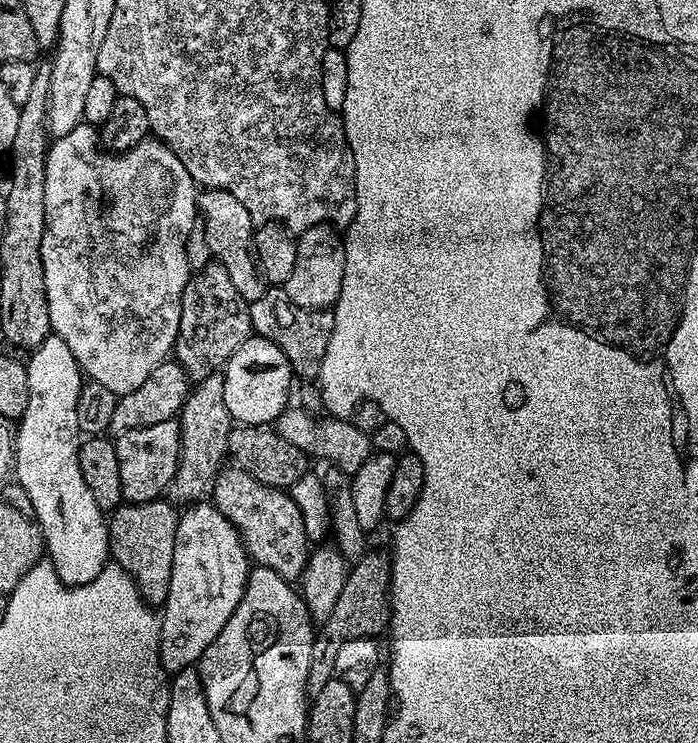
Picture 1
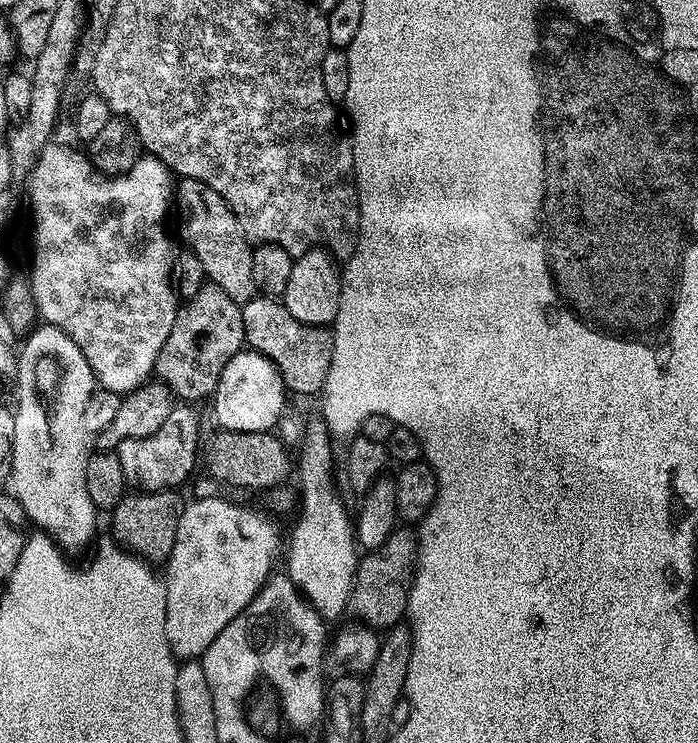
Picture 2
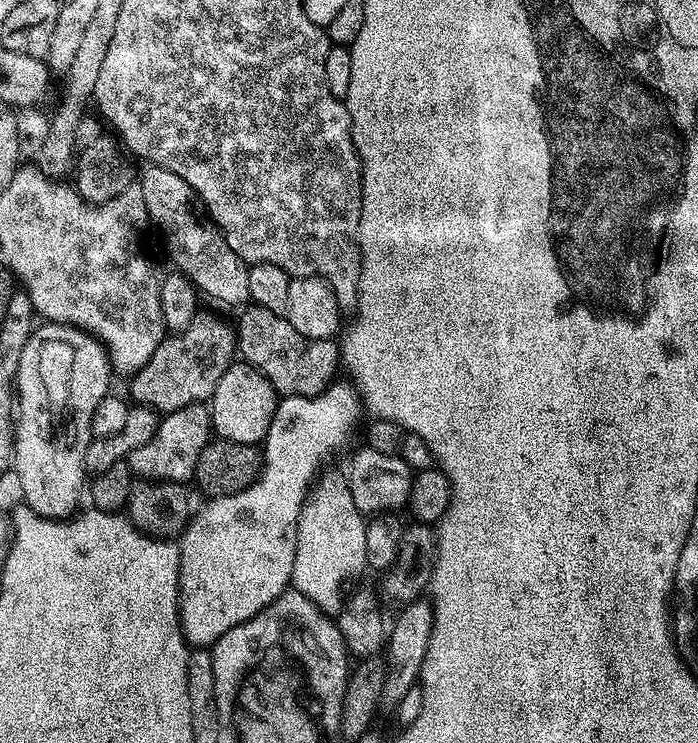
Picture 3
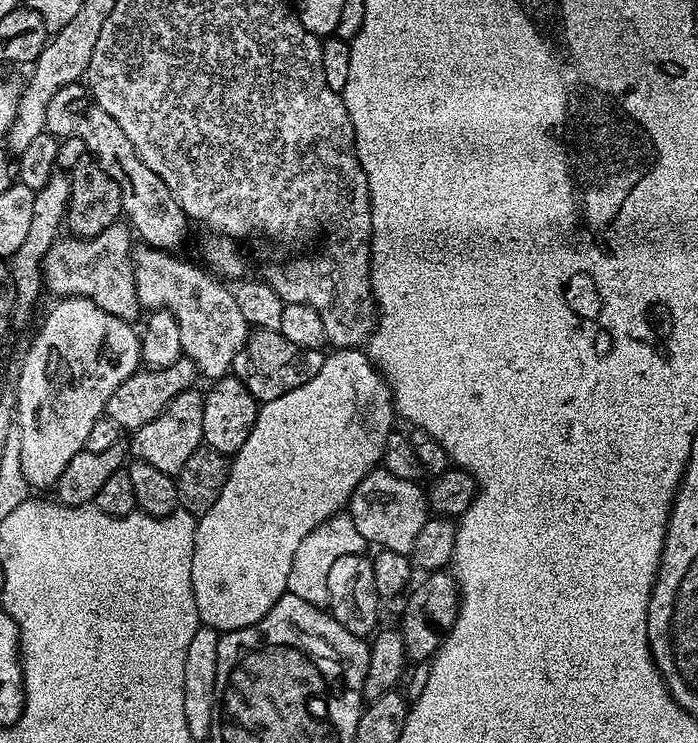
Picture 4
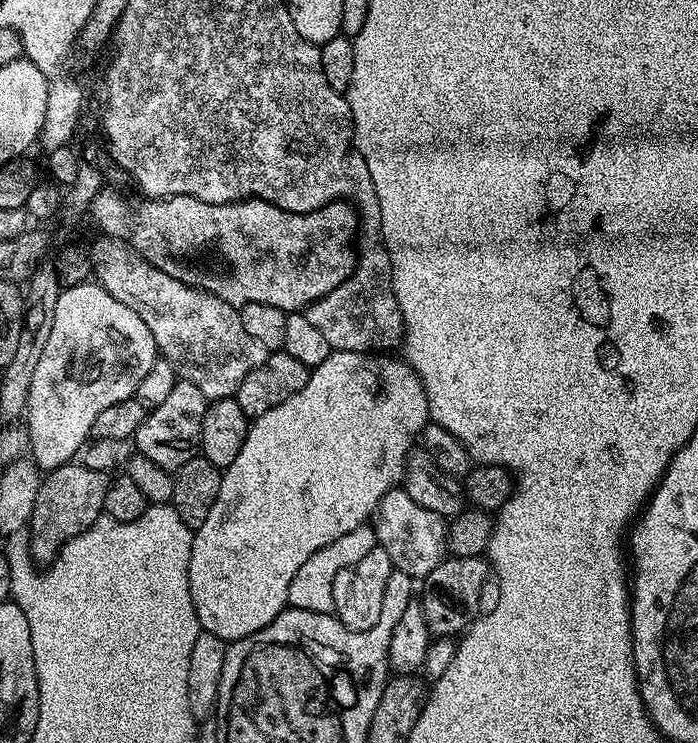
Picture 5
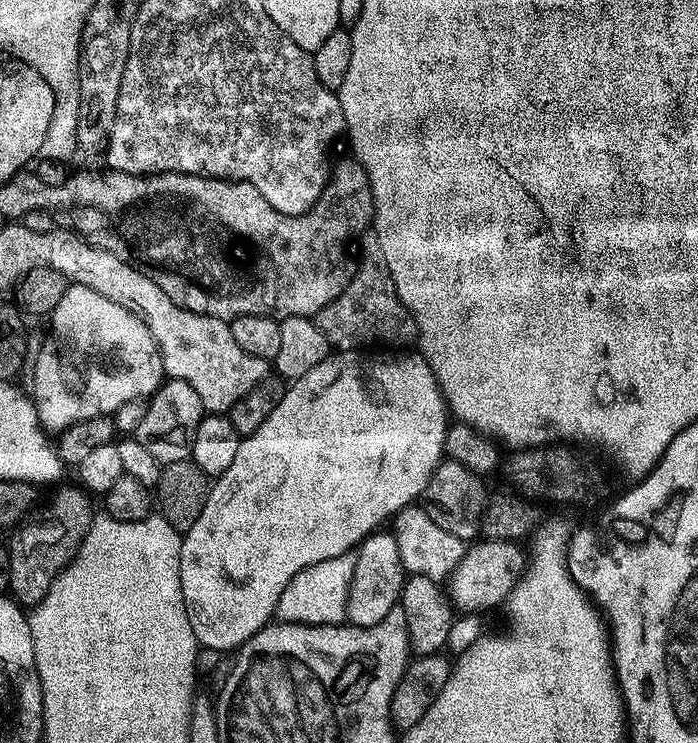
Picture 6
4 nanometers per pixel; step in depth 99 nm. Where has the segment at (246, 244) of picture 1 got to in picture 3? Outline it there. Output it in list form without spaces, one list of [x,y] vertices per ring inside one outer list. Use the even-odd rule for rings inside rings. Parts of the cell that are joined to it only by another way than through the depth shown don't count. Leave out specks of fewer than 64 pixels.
[[[147,162],[139,166],[138,194],[148,212],[151,227],[156,227],[164,239],[164,252],[172,259],[172,268],[183,275],[195,289],[203,295],[205,292],[210,299],[217,300],[220,304],[247,305],[250,292],[249,265],[238,258],[238,254],[234,254],[230,246],[226,246],[220,229],[209,223],[198,211],[198,201],[192,188],[182,182],[178,174],[162,166]]]

